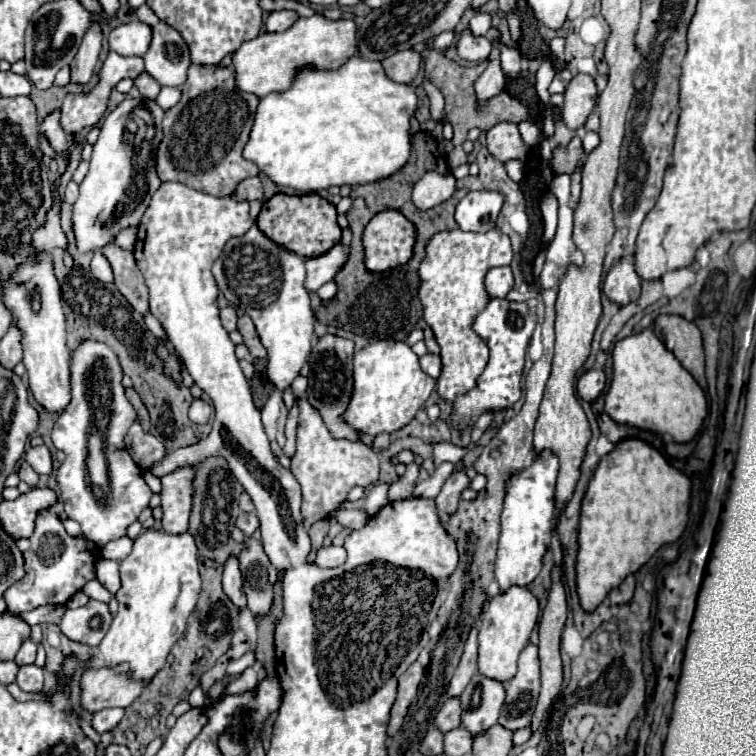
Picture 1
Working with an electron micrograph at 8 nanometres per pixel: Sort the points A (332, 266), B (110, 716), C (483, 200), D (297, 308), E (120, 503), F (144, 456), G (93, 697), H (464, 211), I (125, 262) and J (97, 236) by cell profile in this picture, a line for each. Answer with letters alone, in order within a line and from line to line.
A
B
C H
D
E
F
G
I
J

